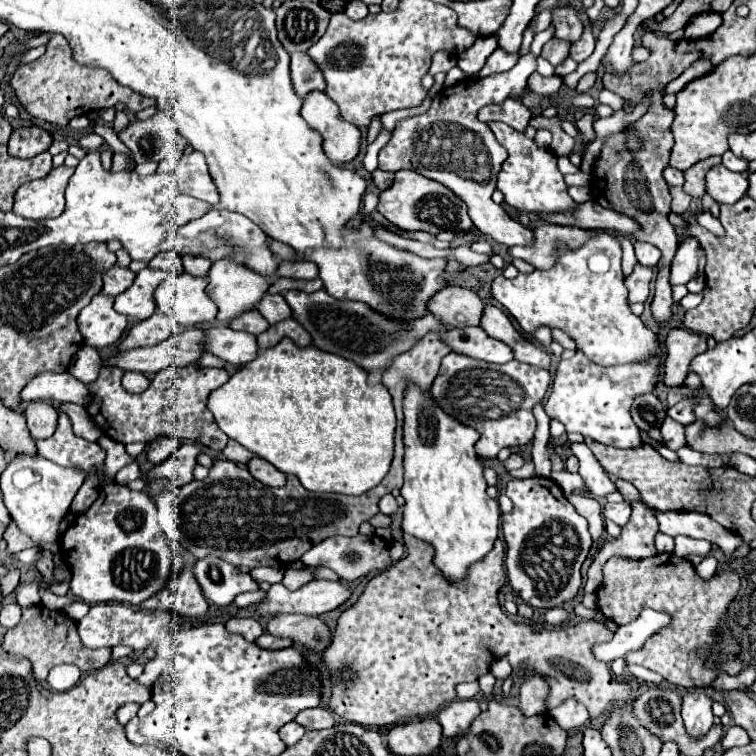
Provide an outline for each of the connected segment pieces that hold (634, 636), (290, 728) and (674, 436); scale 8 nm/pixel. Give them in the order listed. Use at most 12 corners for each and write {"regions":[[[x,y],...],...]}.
{"regions":[[[643,608],[619,626],[609,642],[593,648],[605,662],[643,648],[649,636],[671,624],[669,614]],[[289,722],[279,730],[287,746],[297,744],[305,728]],[[665,418],[659,432],[663,446],[685,446],[685,426]]]}

